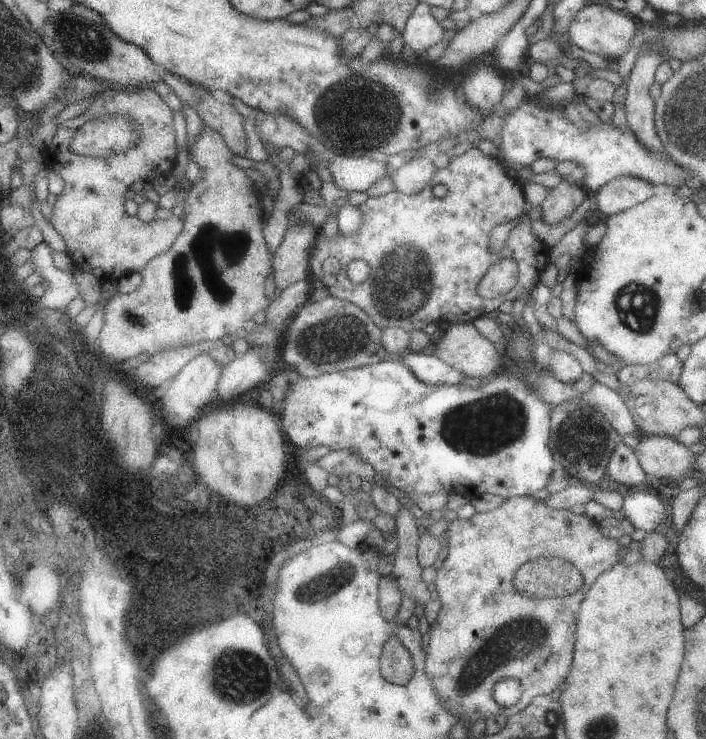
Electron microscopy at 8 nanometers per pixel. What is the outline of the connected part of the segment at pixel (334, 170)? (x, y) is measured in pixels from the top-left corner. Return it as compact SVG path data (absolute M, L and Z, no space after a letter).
M328 153L328 170L339 189L352 191L366 191L374 182L383 178L392 178L395 170L388 170L386 162L377 162L370 157L355 157L354 155L335 155Z

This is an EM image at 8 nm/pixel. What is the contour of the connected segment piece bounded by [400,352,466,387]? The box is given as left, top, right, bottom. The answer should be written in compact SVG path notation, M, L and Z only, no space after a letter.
M406 352L400 356L402 364L426 384L459 384L466 376L433 354Z

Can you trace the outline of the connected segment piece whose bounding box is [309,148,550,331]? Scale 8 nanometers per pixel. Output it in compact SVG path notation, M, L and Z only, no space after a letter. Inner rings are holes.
M472 148L462 156L452 157L450 164L437 169L432 180L416 194L406 195L397 191L388 192L378 197L369 197L360 204L358 210L362 212L362 224L354 234L342 236L338 233L332 238L319 232L310 255L310 278L315 286L322 287L321 279L324 276L323 262L332 257L341 265L336 274L336 284L328 287L332 297L340 298L362 308L372 321L383 330L389 327L404 328L414 331L425 328L432 323L466 323L484 316L495 316L501 304L514 301L521 294L529 293L546 270L550 262L550 246L546 246L533 232L532 220L528 213L524 213L526 198L524 190L517 179L508 176L507 166L498 157L488 156L479 148ZM438 184L448 188L446 197L436 198L432 190ZM513 223L512 232L504 242L500 252L488 250L488 236L490 230L498 224ZM414 244L416 244L416 274L420 272L420 282L414 276ZM358 258L368 262L370 276L362 284L352 284L346 276L346 266ZM500 260L514 260L518 266L518 282L516 286L497 298L482 299L478 296L476 288L490 266L498 264Z

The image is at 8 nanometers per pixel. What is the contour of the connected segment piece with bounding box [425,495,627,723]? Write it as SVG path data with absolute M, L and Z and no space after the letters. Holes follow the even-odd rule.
M531 496L506 498L498 508L490 512L476 512L472 518L450 522L444 536L448 542L448 556L438 570L435 588L442 602L441 612L430 630L430 641L426 648L425 670L436 694L452 710L464 714L470 722L488 719L492 714L507 718L528 706L532 698L540 694L555 694L558 686L566 680L572 662L574 648L574 616L592 582L600 574L623 562L627 551L617 539L602 533L600 522L588 518L585 513L573 514L569 509L550 508L544 500ZM542 556L566 560L582 572L586 586L564 598L526 598L512 588L514 572L526 562ZM502 680L516 680L522 688L520 700L508 707L500 707L494 700L494 690Z

